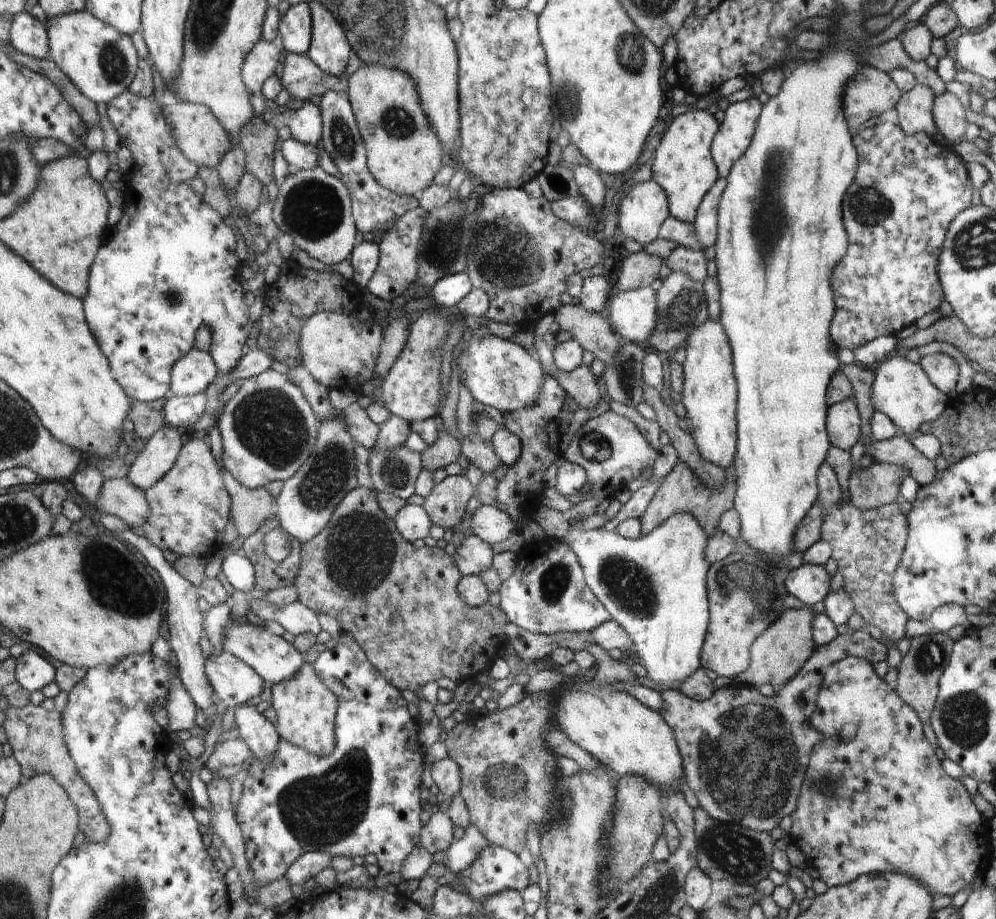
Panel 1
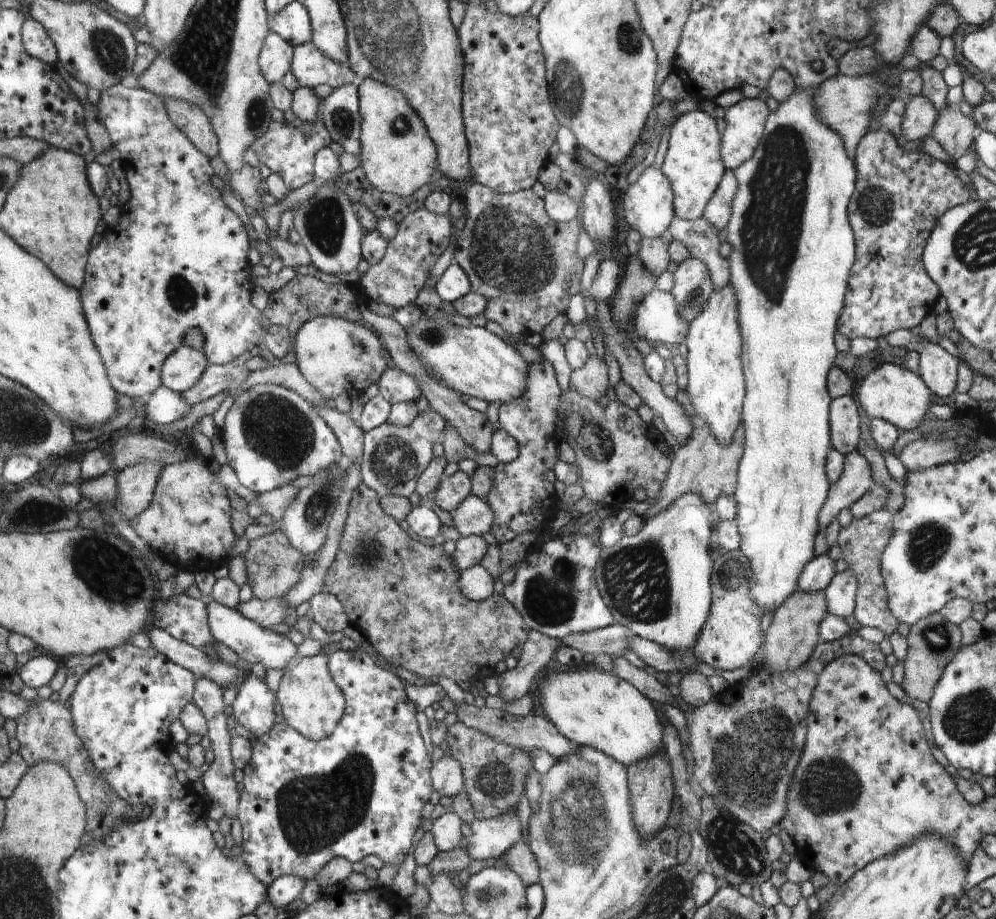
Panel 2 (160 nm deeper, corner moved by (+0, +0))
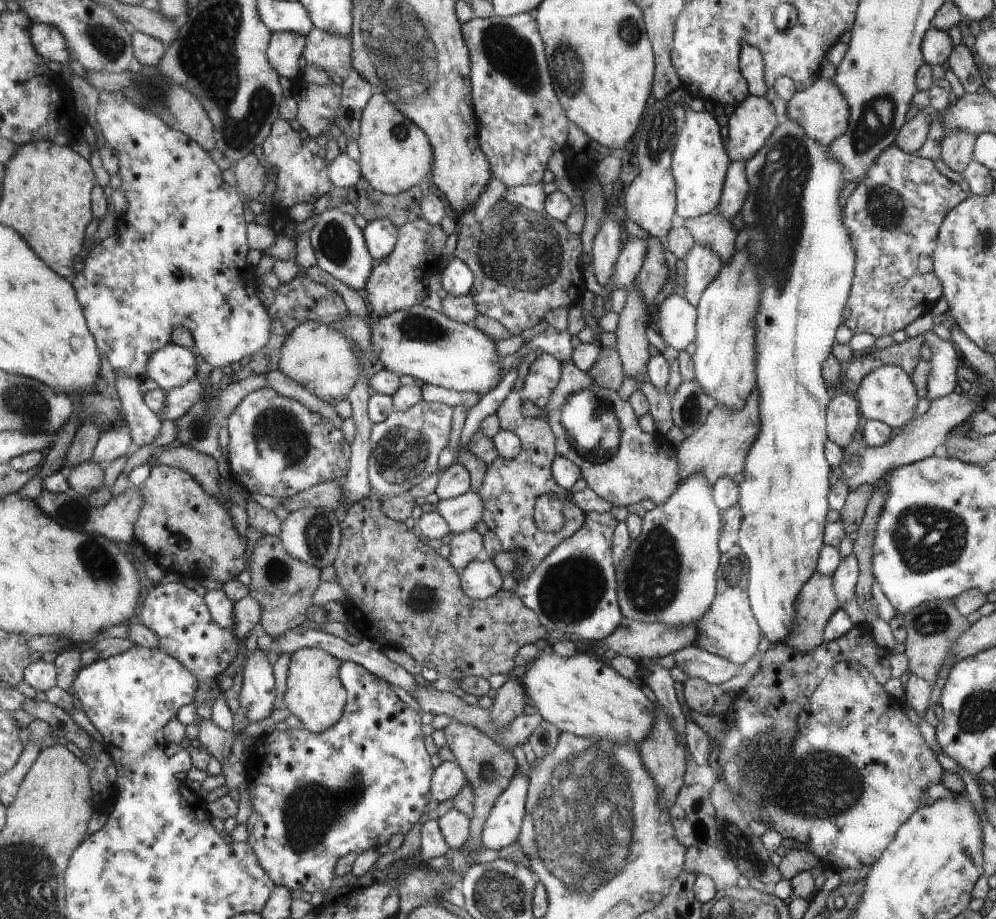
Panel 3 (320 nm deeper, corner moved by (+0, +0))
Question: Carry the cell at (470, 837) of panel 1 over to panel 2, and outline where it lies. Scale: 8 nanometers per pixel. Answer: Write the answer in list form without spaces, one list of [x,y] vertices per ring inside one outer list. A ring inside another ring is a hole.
[[[516,811],[489,819],[474,819],[470,824],[472,834],[463,846],[472,859],[501,858],[512,846],[522,841],[522,824]]]

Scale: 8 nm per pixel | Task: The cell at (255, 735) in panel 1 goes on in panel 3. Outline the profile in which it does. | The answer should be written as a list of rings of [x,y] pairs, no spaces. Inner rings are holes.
[[[258,647],[245,659],[242,690],[236,697],[240,701],[240,713],[251,722],[260,722],[272,713],[276,698],[272,667],[268,655]]]

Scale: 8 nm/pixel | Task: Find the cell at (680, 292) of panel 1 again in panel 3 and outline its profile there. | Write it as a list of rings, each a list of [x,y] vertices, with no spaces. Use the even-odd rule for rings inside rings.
[[[698,243],[688,251],[684,262],[686,271],[680,276],[680,279],[686,281],[684,298],[696,306],[705,290],[724,268],[724,262],[712,247]]]

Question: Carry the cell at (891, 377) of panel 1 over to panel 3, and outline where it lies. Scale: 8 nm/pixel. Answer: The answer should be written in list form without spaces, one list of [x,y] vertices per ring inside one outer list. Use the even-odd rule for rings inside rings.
[[[884,365],[870,373],[864,378],[857,390],[857,399],[860,403],[861,413],[866,420],[875,420],[887,424],[892,430],[904,426],[914,414],[916,402],[916,392],[914,384],[910,380],[911,376],[898,365]]]

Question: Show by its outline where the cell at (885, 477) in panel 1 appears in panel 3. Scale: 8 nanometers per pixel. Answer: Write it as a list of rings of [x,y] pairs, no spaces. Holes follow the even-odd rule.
[[[861,484],[848,493],[845,504],[840,511],[840,520],[843,522],[845,534],[856,534],[858,527],[864,520],[870,497],[873,496],[873,487],[873,485]]]

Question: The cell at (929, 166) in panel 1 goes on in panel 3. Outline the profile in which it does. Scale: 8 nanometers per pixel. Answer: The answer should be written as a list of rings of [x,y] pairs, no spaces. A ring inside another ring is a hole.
[[[897,146],[889,147],[884,153],[875,161],[875,164],[871,167],[872,172],[870,178],[864,178],[860,186],[856,186],[856,189],[850,194],[844,206],[843,214],[846,218],[846,228],[850,230],[850,240],[854,242],[854,254],[858,254],[858,270],[854,270],[854,290],[850,290],[850,296],[848,302],[846,302],[846,326],[856,333],[870,333],[875,338],[880,336],[893,335],[898,331],[905,330],[906,326],[912,324],[919,316],[924,316],[932,312],[934,305],[942,298],[943,286],[938,280],[938,277],[934,274],[933,269],[933,252],[935,242],[937,241],[938,231],[942,221],[949,210],[952,210],[955,206],[958,206],[966,198],[966,192],[962,191],[962,188],[958,185],[957,180],[952,181],[945,176],[935,167],[935,164],[930,159],[924,159],[918,155],[908,154],[903,150],[900,150]]]

